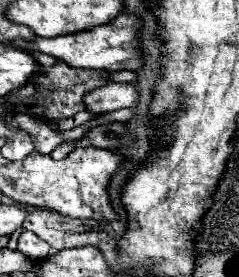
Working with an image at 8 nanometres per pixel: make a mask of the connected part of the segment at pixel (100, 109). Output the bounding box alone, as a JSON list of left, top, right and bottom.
[86,83,140,113]

